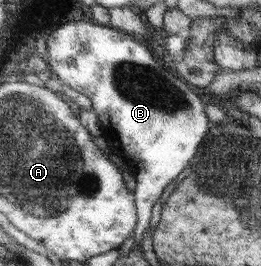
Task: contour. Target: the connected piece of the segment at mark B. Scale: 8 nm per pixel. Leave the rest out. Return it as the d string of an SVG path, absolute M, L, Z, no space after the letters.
M71 21L55 31L46 39L49 66L64 84L87 96L92 102L92 110L98 115L103 129L102 139L128 162L136 179L135 199L138 202L138 227L132 247L141 250L143 233L149 227L151 208L161 197L165 187L175 180L195 157L197 147L206 139L209 118L201 97L197 97L187 83L177 79L171 71L157 63L153 53L141 45L131 35L87 21Z

